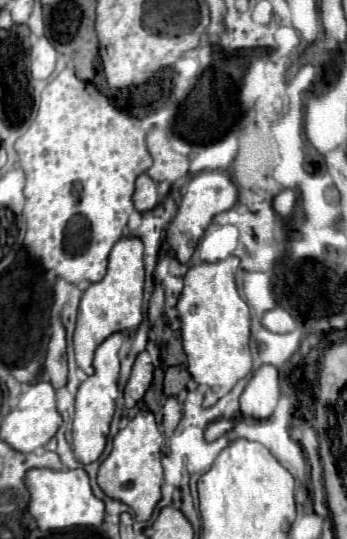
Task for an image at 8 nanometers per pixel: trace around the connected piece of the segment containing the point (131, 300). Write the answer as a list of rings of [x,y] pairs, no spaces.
[[[126,235],[122,237],[114,249],[110,251],[108,271],[104,279],[92,283],[80,301],[76,331],[72,337],[76,363],[78,367],[90,375],[92,373],[92,357],[96,347],[114,331],[132,331],[142,321],[142,289],[144,289],[144,243],[140,237]]]

